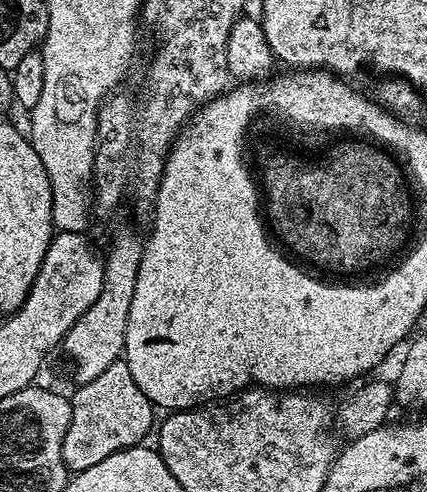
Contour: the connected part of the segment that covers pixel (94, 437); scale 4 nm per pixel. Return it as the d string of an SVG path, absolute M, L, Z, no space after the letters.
M126 361L109 365L105 373L88 383L79 383L76 388L75 395L70 396L71 420L63 442L63 460L68 472L84 471L126 447L138 447L150 431L152 434L157 423L156 408L149 397L141 393L137 381L133 381Z

